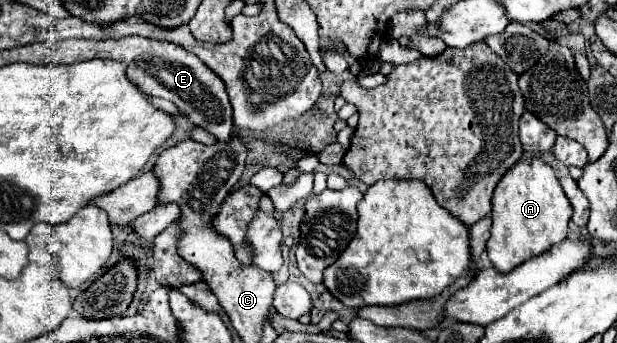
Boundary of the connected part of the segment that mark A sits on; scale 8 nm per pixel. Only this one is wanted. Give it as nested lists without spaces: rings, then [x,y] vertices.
[[[541,158],[519,160],[499,180],[493,192],[493,226],[487,240],[487,254],[497,272],[511,272],[529,258],[537,258],[549,248],[561,244],[567,238],[567,224],[573,216],[573,208],[553,174]]]

